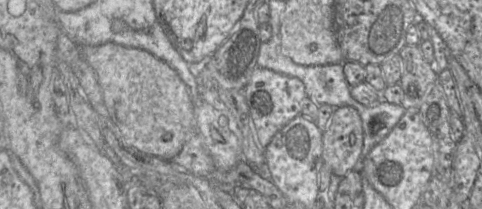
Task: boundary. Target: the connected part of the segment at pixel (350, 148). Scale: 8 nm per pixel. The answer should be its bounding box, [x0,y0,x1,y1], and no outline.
[322,106,364,177]

